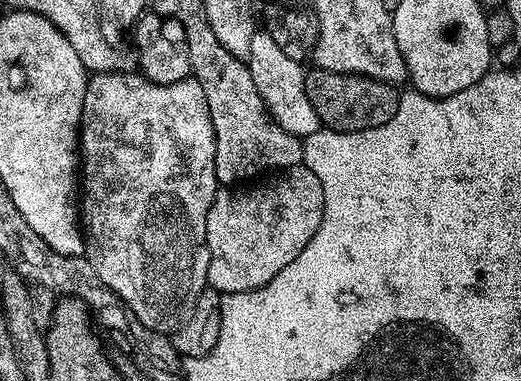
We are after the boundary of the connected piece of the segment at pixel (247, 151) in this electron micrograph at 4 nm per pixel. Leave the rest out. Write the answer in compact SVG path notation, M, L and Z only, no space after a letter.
M215 51L215 55L217 57L205 57L207 67L199 65L201 69L198 75L203 75L209 83L207 105L211 113L211 125L215 129L218 184L241 185L266 173L280 173L290 167L302 166L305 158L302 140L287 133L269 116L263 97L259 97L259 89L255 89L255 81L251 81L248 62L233 55L227 57L227 53L223 55L221 51Z

